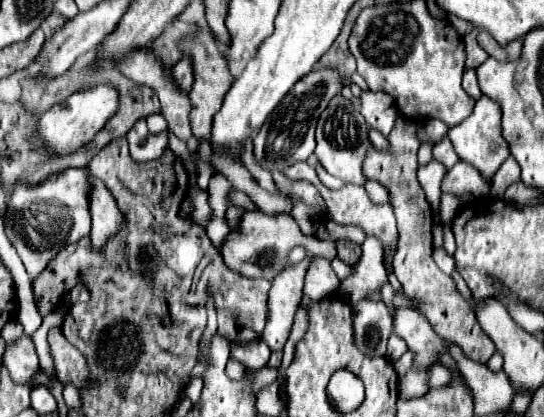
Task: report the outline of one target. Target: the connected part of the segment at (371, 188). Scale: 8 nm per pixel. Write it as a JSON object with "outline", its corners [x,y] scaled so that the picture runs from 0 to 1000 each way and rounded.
{"outline":[[[680,432],[673,439],[671,451],[688,489],[708,489],[715,482],[715,458],[697,436]]]}

